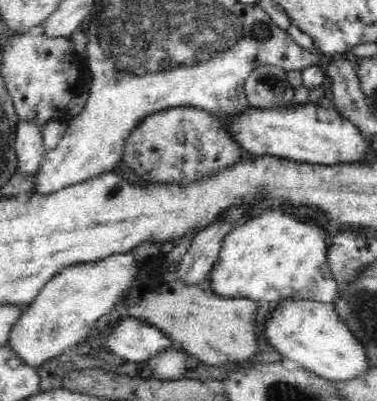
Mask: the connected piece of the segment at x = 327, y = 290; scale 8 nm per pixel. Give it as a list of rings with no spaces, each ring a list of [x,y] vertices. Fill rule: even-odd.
[[[279,206],[263,209],[252,219],[243,221],[223,239],[218,260],[209,280],[213,293],[225,298],[247,298],[266,305],[269,301],[309,300],[335,303],[340,287],[327,265],[328,246],[325,231],[315,223],[301,223]]]

